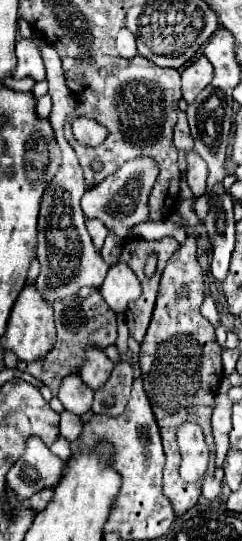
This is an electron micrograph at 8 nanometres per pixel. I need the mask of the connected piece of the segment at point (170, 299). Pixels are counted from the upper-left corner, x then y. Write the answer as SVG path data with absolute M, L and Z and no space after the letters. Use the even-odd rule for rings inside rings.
M188 236L188 240L180 246L180 250L168 260L162 278L160 278L160 290L156 298L156 308L148 326L148 332L140 344L140 370L144 380L146 396L152 404L154 418L158 422L164 454L166 454L166 466L164 466L164 494L174 506L176 514L182 514L190 510L202 492L202 480L188 484L178 474L180 464L180 452L176 444L176 426L182 422L196 422L204 430L206 444L210 448L210 464L206 470L206 476L214 476L216 464L214 464L214 438L212 438L212 410L216 406L216 394L220 388L220 382L224 378L222 368L222 348L216 342L214 326L200 314L200 304L204 298L204 274L196 260L196 240ZM180 286L188 288L186 300L176 300L176 292Z

